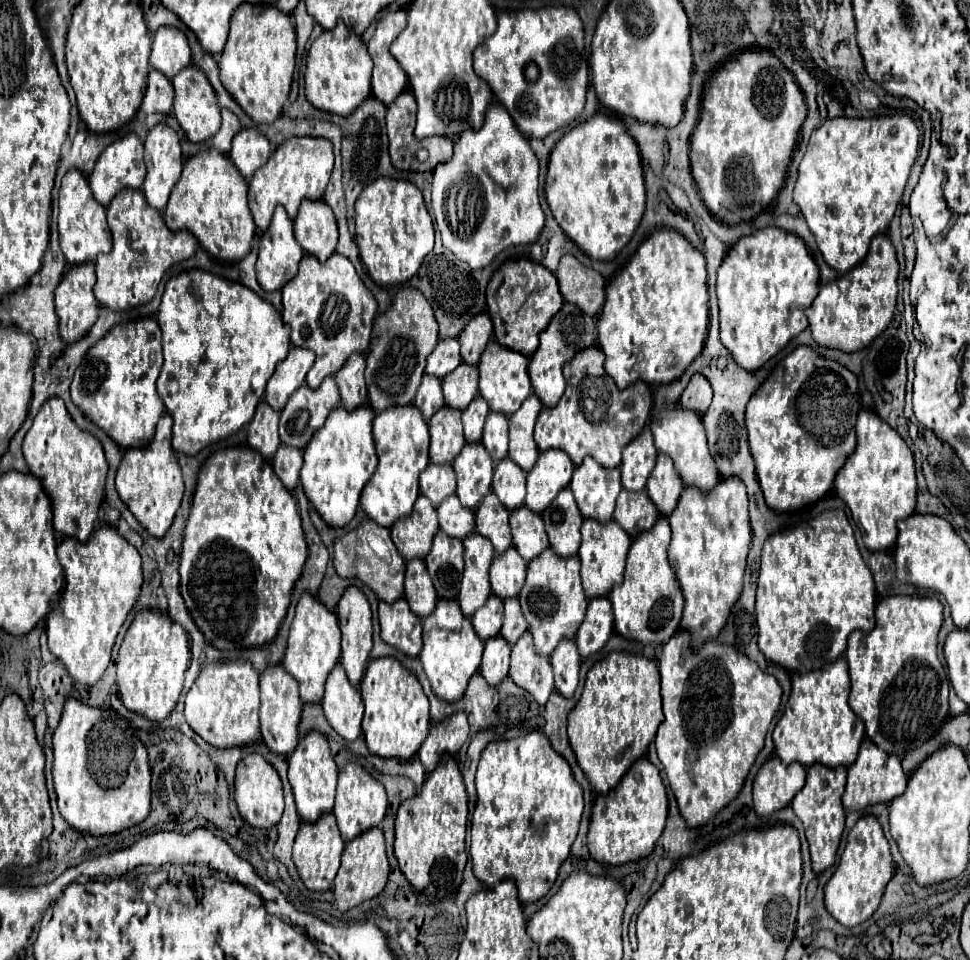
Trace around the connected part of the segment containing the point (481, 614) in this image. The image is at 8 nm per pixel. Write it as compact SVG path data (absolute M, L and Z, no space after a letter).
M491 595L487 603L471 617L471 623L481 641L487 641L499 635L501 623L503 623L503 599L497 595Z

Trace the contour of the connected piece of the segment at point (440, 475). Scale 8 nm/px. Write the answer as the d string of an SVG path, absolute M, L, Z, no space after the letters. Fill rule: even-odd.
M431 463L419 477L421 493L437 507L443 499L455 493L455 473L451 465Z

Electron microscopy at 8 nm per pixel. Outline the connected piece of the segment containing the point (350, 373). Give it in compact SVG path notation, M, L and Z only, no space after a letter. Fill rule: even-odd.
M351 355L351 359L347 359L347 363L335 373L335 381L341 393L341 405L347 411L367 405L367 387L363 371L365 371L365 357Z

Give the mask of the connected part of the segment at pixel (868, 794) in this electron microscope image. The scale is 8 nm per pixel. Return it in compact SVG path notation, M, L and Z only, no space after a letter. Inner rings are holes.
M863 739L859 755L855 763L849 767L843 807L851 811L851 809L865 809L867 805L891 803L891 799L903 795L905 787L907 787L907 775L901 769L901 759L897 755L887 755L885 751L877 749L869 739Z

